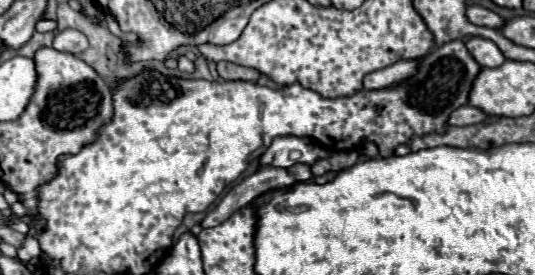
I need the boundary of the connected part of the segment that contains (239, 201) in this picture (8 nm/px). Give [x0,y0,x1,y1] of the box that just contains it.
[202,164,314,228]

